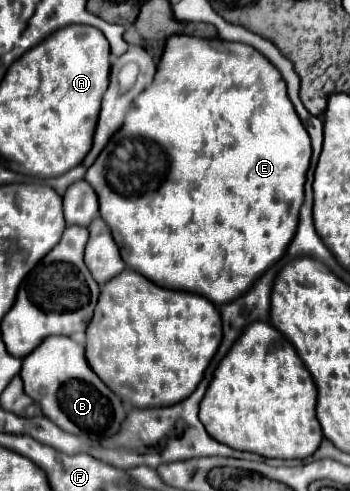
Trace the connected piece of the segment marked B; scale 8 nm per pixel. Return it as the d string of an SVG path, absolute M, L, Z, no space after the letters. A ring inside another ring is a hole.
M69 337L43 339L43 343L23 359L19 375L27 395L41 405L45 417L67 433L91 435L91 439L109 437L119 431L119 425L127 415L121 399L87 365L83 345Z

